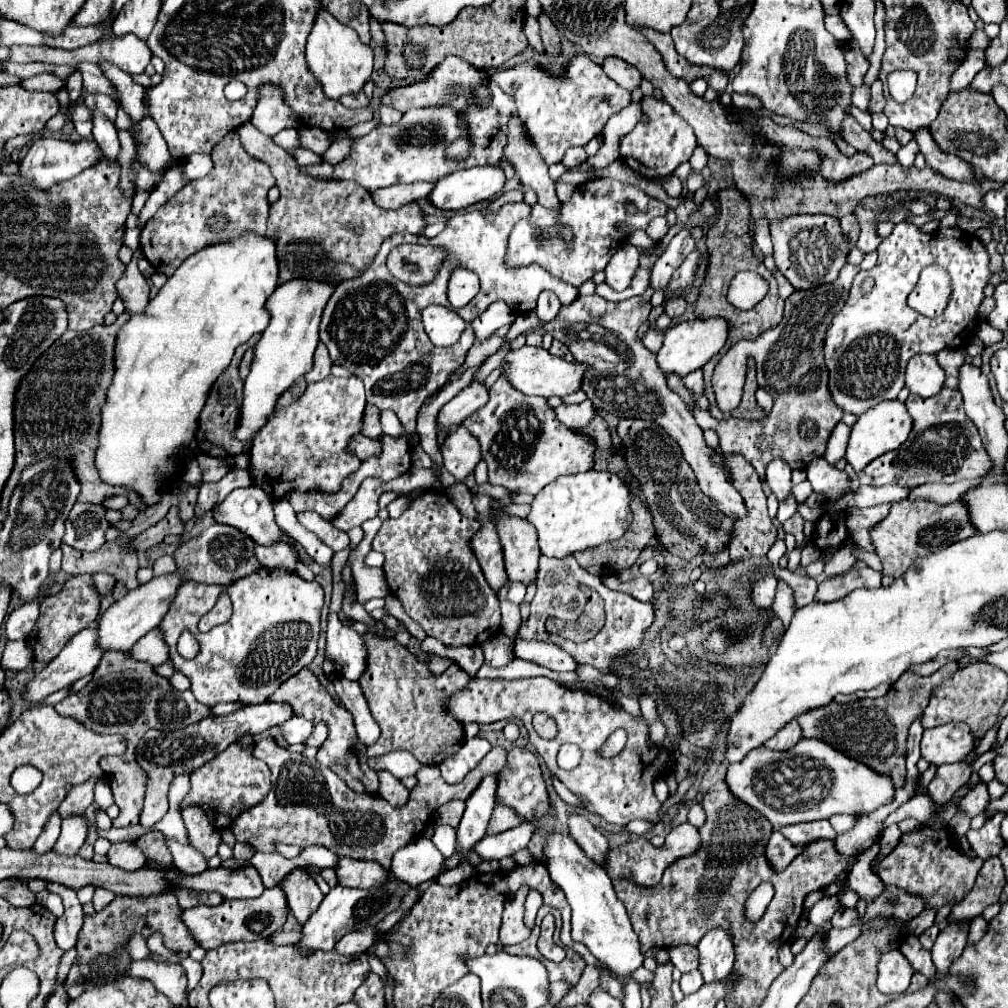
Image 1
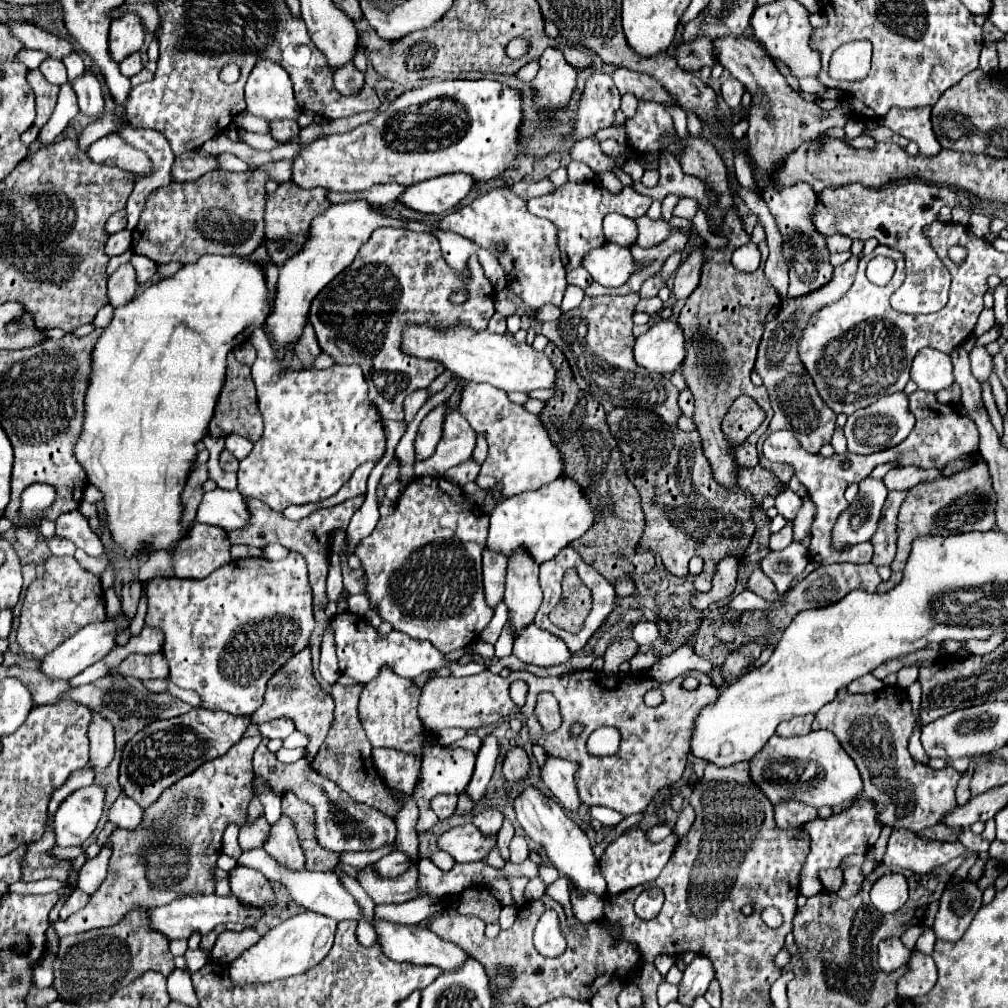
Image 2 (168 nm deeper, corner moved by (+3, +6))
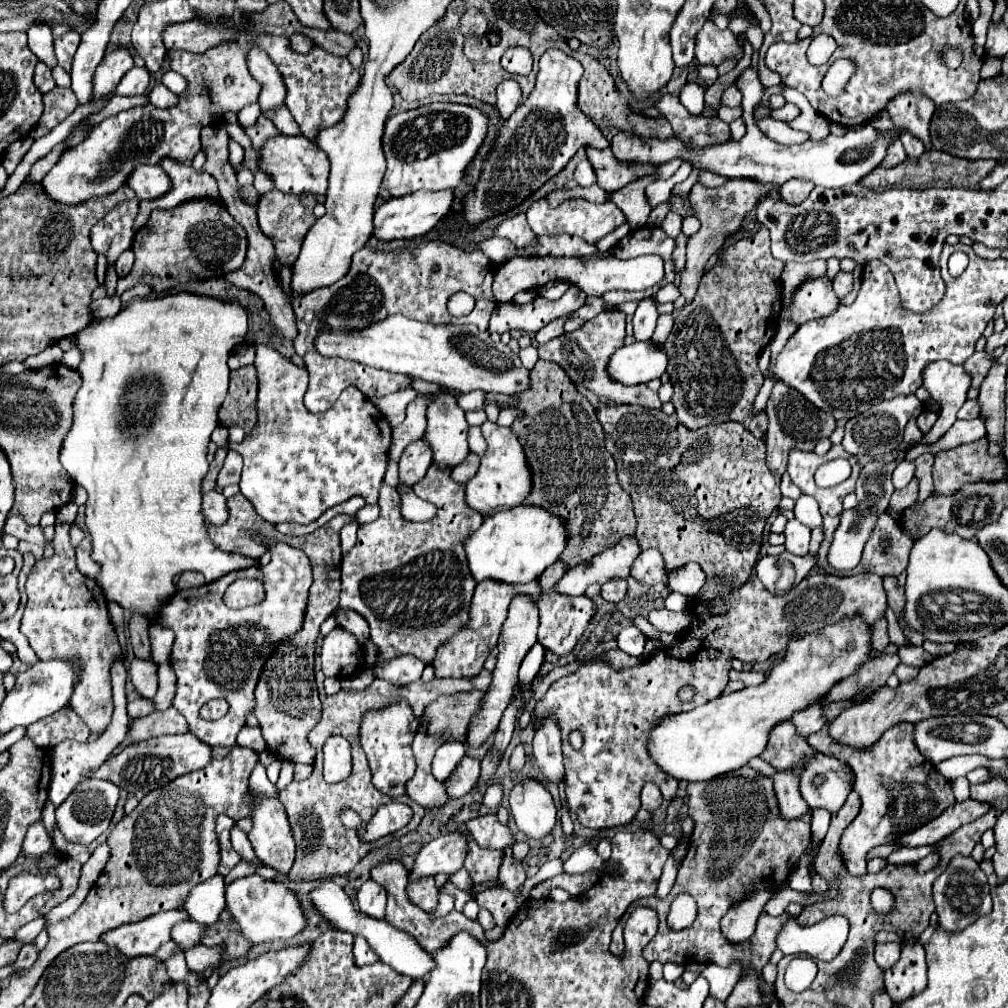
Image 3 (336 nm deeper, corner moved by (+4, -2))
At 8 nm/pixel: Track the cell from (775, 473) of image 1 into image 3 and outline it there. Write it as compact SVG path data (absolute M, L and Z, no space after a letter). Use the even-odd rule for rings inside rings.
M789 519L785 525L785 547L789 553L793 555L807 555L809 549L809 527L805 527L803 523L799 523L797 519Z

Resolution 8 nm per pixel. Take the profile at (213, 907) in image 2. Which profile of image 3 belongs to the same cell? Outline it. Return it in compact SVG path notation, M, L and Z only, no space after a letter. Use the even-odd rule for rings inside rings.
M183 909L163 911L163 913L143 919L139 923L129 923L129 925L111 929L101 937L101 941L115 945L127 957L155 955L159 951L159 947L171 939L173 925L177 925L181 921L189 921L187 911L183 911Z

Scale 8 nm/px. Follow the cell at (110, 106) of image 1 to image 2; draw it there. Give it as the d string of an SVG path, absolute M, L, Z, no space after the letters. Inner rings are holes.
M70 53L70 57L64 57L62 61L68 69L68 81L74 81L76 77L80 77L84 73L84 61L78 53Z

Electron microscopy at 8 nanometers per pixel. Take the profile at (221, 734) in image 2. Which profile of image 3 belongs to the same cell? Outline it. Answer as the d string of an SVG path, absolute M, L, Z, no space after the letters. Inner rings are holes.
M187 731L179 735L161 735L141 743L133 743L125 747L119 755L115 755L109 763L103 763L93 773L93 777L113 781L127 793L139 793L139 791L151 793L153 789L159 789L181 775L207 767L211 759L213 759L213 747L201 741L199 737L195 737L191 731Z

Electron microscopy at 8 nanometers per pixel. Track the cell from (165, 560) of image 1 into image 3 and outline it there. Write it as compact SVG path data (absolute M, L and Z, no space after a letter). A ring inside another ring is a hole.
M134 657L128 669L129 677L142 697L153 699L158 689L158 665L152 661L145 661Z

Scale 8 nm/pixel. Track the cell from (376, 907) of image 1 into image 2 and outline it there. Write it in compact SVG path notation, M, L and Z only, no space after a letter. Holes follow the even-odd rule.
M312 911L298 913L296 917L282 921L280 925L264 933L264 937L260 937L256 945L252 945L238 959L234 959L228 965L230 979L236 985L240 983L244 985L244 983L272 983L292 975L300 975L306 969L312 969L330 951L334 941L334 931L336 931L336 921Z

